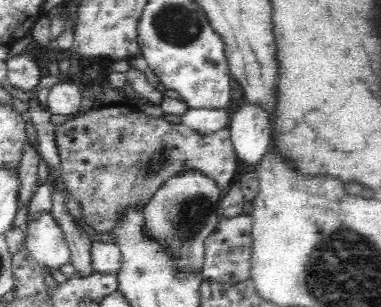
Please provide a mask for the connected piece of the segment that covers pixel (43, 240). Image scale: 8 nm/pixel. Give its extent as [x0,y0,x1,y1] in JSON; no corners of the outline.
[24,213,70,269]

